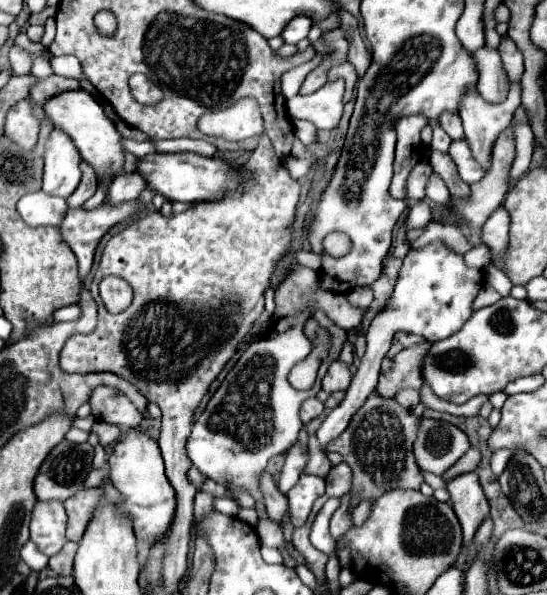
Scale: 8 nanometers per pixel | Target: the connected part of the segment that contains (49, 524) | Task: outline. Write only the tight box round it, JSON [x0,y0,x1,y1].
[31,501,67,557]

